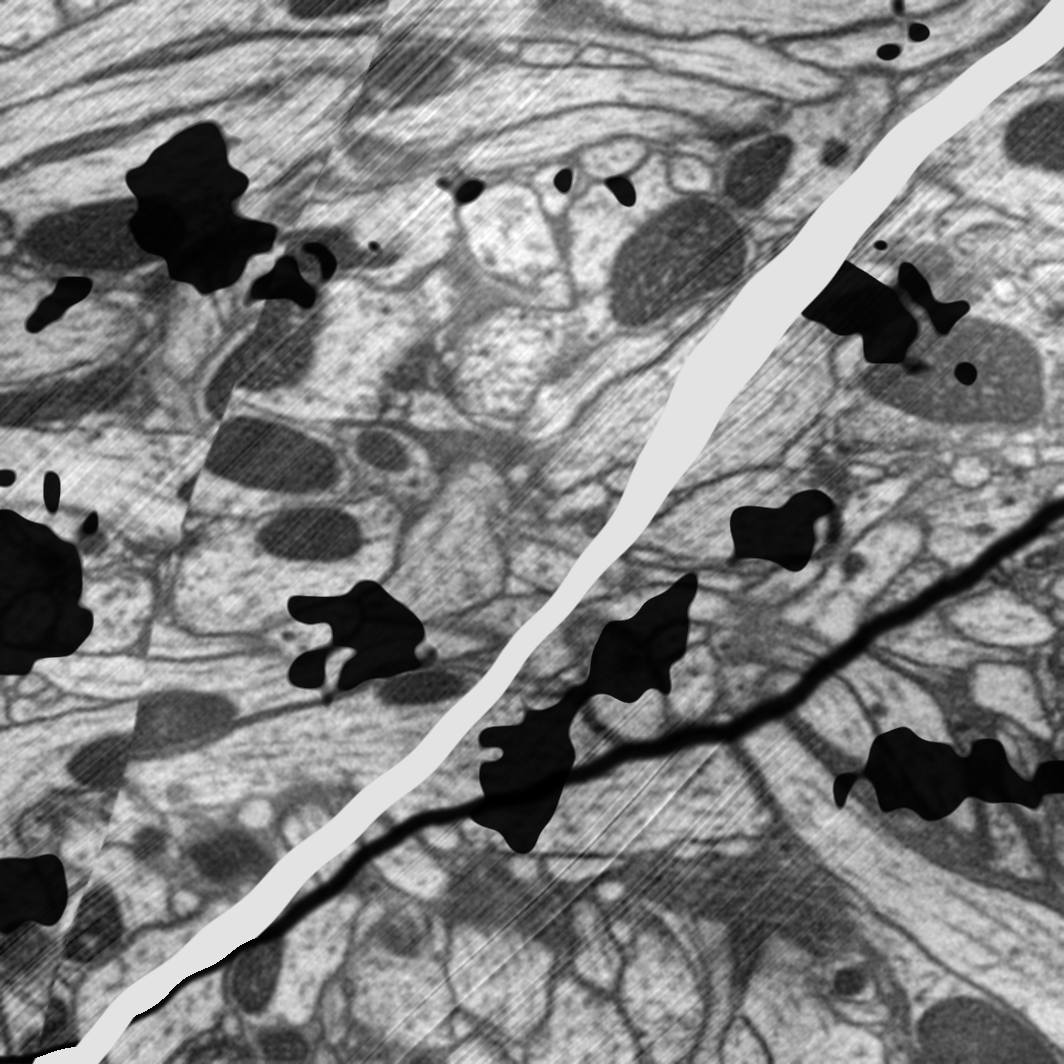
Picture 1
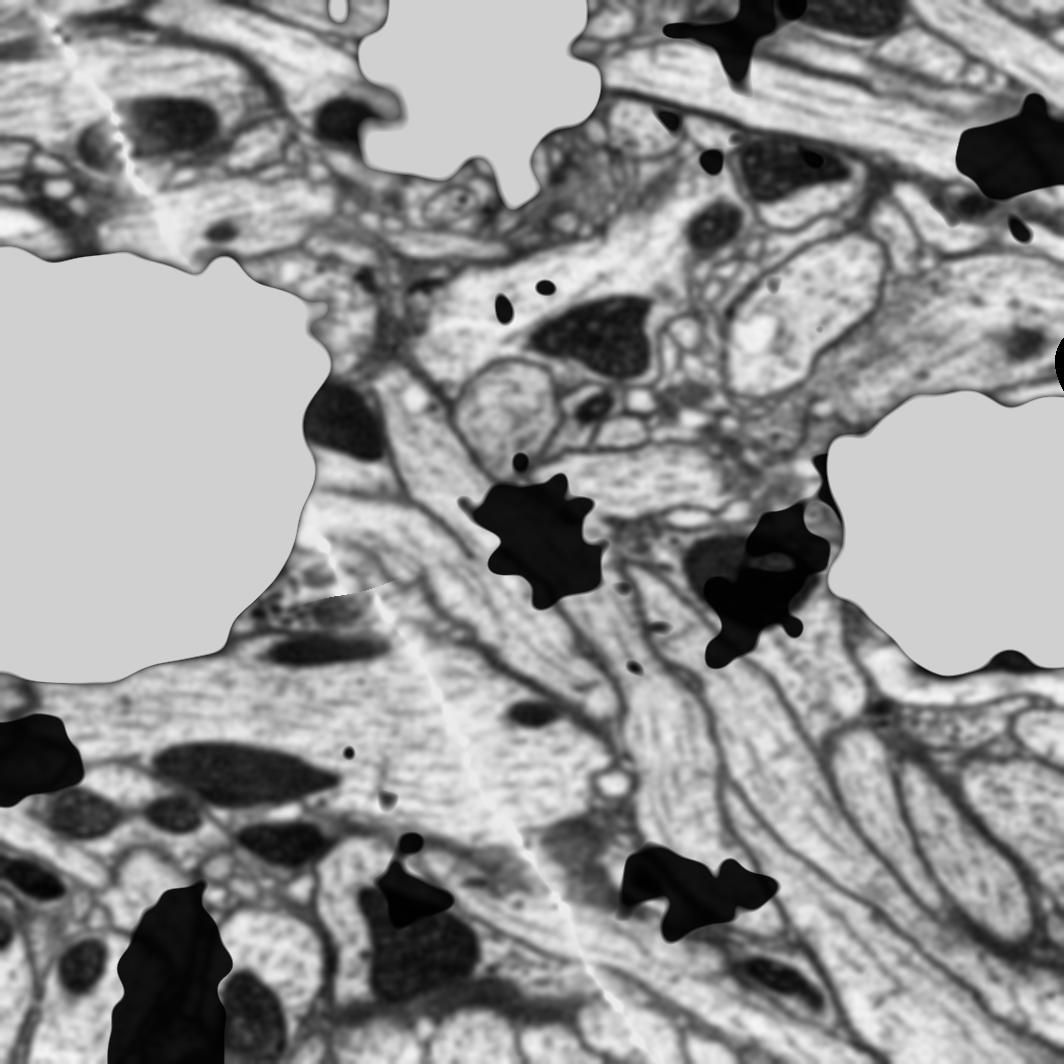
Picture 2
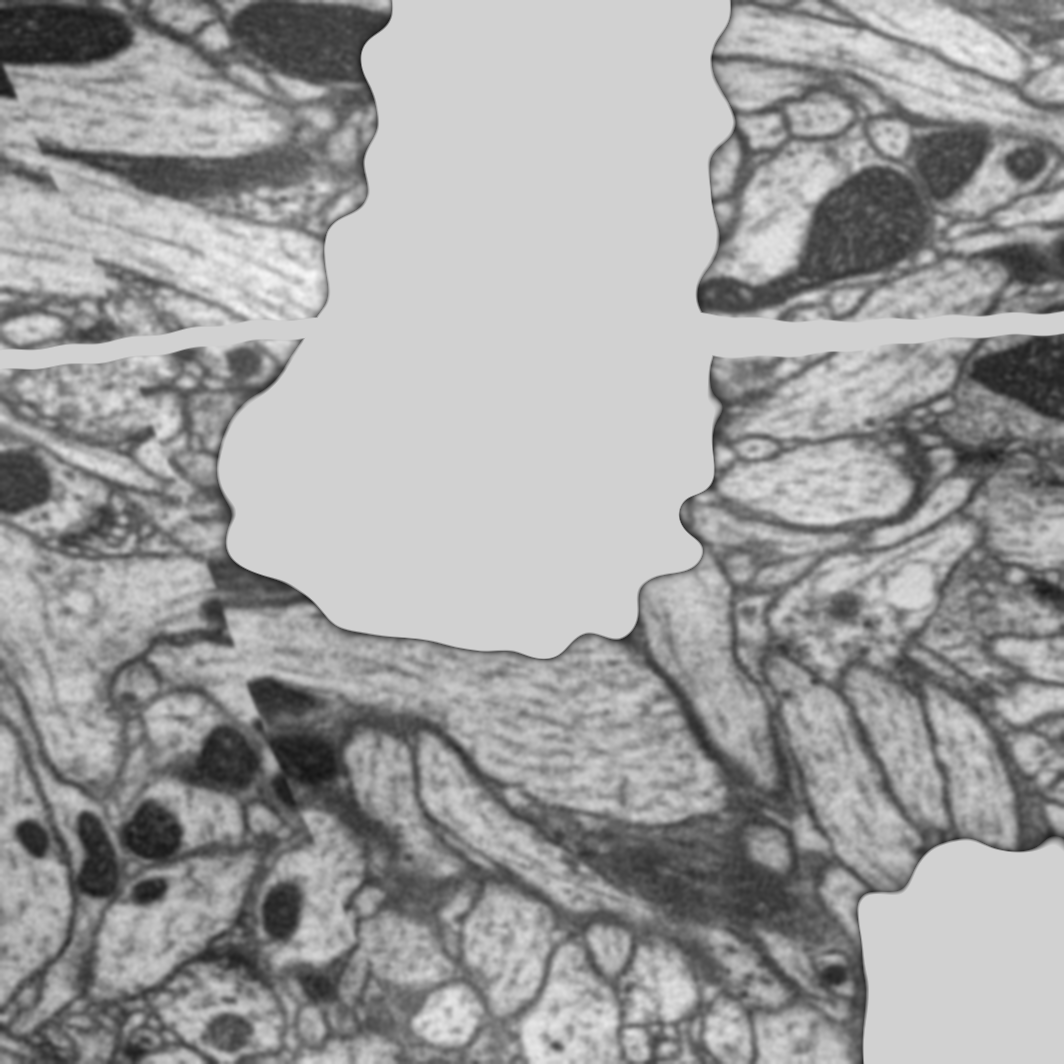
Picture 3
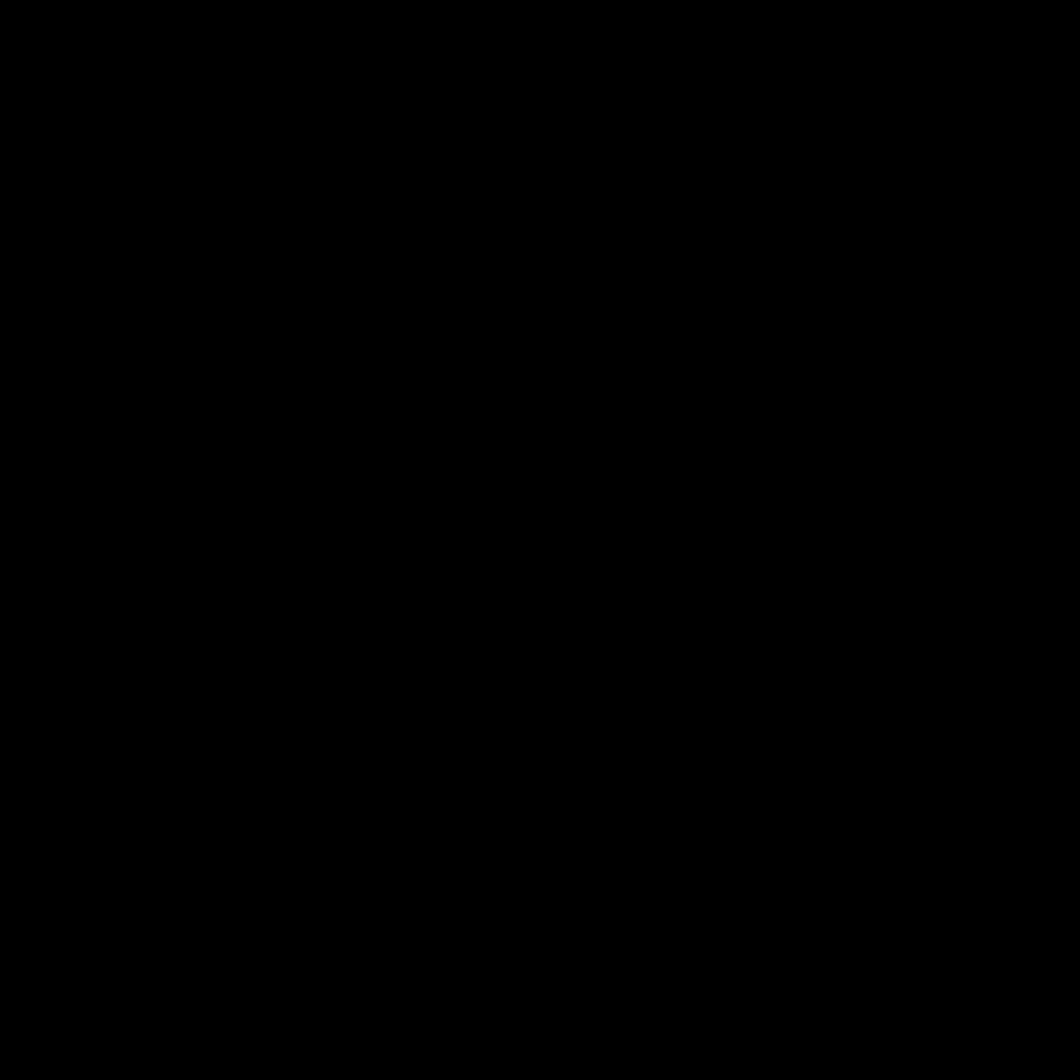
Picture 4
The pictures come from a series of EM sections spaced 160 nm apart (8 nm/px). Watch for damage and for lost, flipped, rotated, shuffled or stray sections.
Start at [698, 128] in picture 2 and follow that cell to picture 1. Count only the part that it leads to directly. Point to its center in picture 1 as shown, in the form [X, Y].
[690, 175]

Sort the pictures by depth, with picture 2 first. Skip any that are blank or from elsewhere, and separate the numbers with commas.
2, 3, 1

